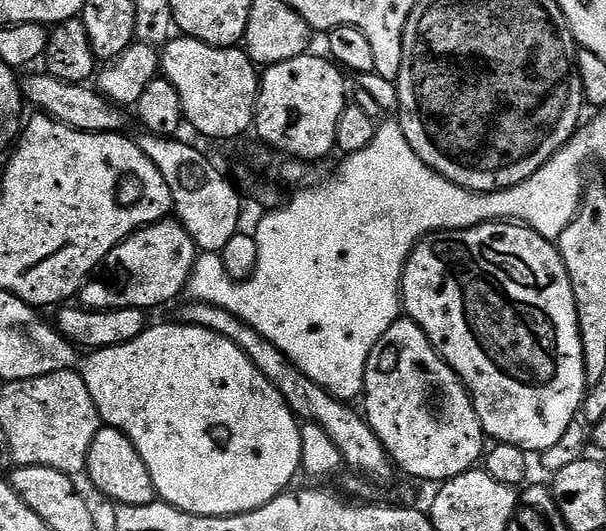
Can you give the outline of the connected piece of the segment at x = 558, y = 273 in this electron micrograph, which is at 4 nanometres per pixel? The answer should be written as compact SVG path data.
M488 221L480 223L478 227L468 227L466 231L437 231L434 235L424 235L407 259L403 270L401 295L401 307L406 318L412 319L427 335L427 340L435 346L440 357L452 367L470 393L471 403L475 406L475 412L483 426L484 436L491 438L492 435L495 443L517 445L528 453L551 451L566 437L575 415L577 419L580 414L583 397L587 394L589 386L589 376L585 369L577 305L573 297L569 273L565 269L563 258L559 255L558 246L552 240L541 237L530 227L514 221Z

